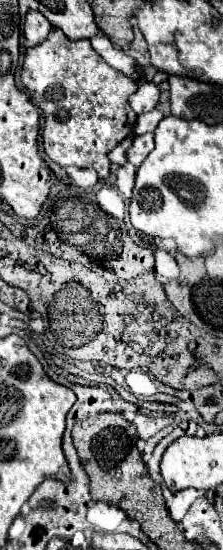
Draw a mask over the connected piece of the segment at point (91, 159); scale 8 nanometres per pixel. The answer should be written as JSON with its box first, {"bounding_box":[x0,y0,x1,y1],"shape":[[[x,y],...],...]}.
{"bounding_box":[21,28,137,180],"shape":[[[53,28],[41,44],[37,44],[25,52],[21,82],[23,82],[25,90],[29,92],[29,96],[33,98],[33,102],[43,110],[43,116],[45,116],[43,128],[43,150],[45,150],[45,154],[55,164],[59,164],[63,168],[69,168],[69,166],[95,168],[97,176],[101,180],[107,180],[109,172],[111,172],[109,152],[119,142],[123,142],[129,134],[133,134],[133,128],[137,122],[135,112],[129,108],[129,96],[133,92],[137,92],[135,80],[131,76],[125,76],[125,74],[117,72],[115,68],[111,68],[93,50],[89,40],[71,42],[59,28]]]}

